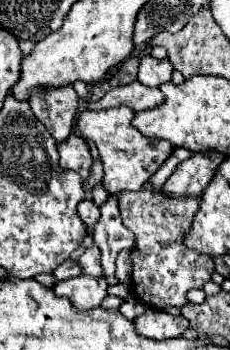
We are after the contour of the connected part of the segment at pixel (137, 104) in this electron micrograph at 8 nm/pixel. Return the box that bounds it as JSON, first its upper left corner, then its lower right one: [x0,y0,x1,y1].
[87,81,165,111]

